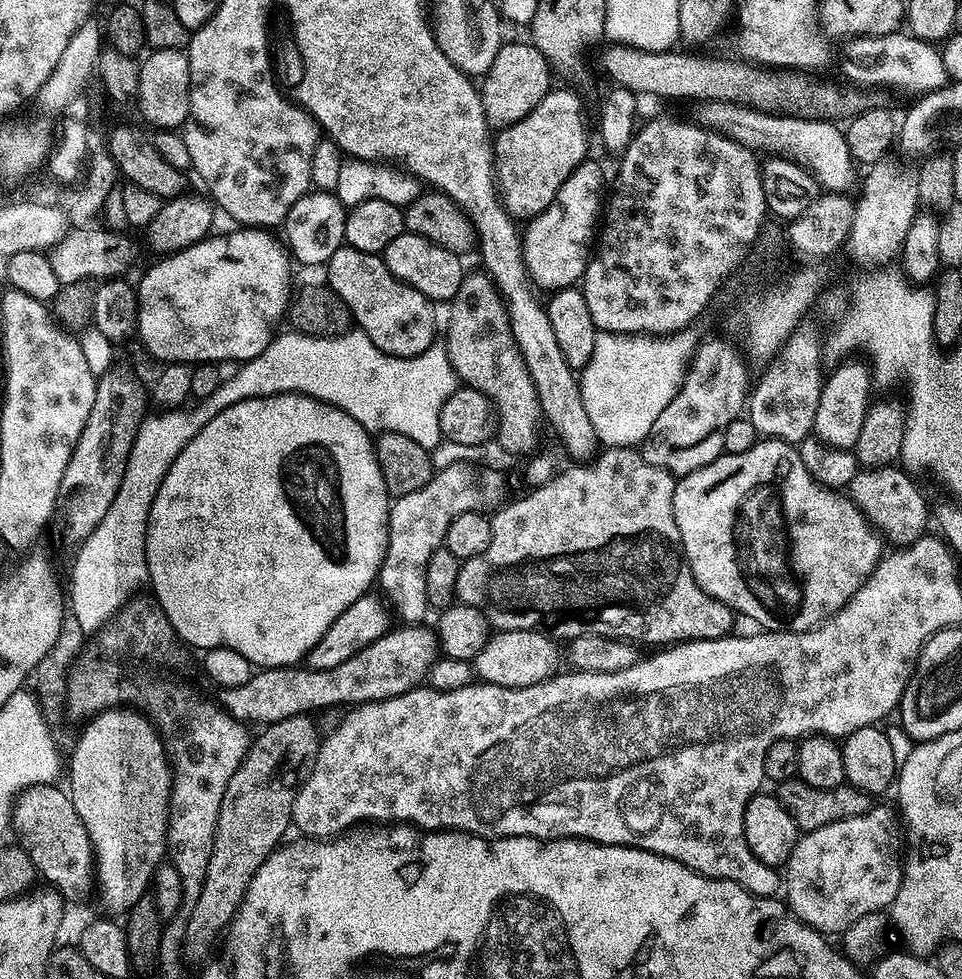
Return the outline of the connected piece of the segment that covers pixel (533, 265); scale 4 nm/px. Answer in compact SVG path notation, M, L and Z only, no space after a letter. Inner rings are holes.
M586 158L581 162L574 170L574 174L570 174L570 178L566 178L566 182L562 182L562 190L558 190L554 202L550 202L550 206L546 206L546 210L542 210L542 214L527 221L526 227L523 229L524 265L528 267L531 283L537 289L570 288L579 285L584 279L584 271L588 269L590 249L598 236L598 221L602 216L602 205L606 200L606 184L604 188L606 177L602 172L601 161L592 159Z

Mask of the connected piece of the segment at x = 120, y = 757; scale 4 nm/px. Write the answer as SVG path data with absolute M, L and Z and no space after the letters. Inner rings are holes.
M126 706L111 708L108 712L99 712L91 720L83 725L80 737L76 740L76 745L72 748L72 761L67 761L66 774L68 770L68 784L66 791L74 802L74 810L78 810L78 818L82 818L82 826L86 826L88 837L92 843L92 855L94 857L94 888L98 893L100 891L100 904L105 908L105 913L116 914L120 912L127 914L128 911L136 905L139 900L149 891L153 883L153 876L162 864L166 856L166 845L168 843L168 801L172 797L171 782L172 771L168 766L168 756L164 753L164 743L161 740L151 720L141 715L140 712L131 710Z

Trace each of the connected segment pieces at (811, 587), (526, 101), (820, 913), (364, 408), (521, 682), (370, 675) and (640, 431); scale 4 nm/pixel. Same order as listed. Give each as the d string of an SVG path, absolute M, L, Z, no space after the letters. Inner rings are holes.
M757 439L756 445L746 450L746 454L719 456L714 462L679 477L674 490L674 522L678 522L678 534L684 547L684 556L702 591L718 598L718 602L732 609L733 613L740 615L741 612L746 619L753 620L756 626L770 632L804 632L807 628L823 624L864 585L866 578L870 578L876 564L882 559L881 537L863 514L856 509L856 503L847 495L822 486L810 474L810 470L802 466L799 447L795 444L787 444L784 440Z
M525 42L525 44L501 43L498 54L494 54L494 62L490 62L490 70L484 73L478 84L480 101L484 117L489 129L499 130L514 126L514 122L522 122L538 102L553 87L553 69L550 67L548 59L536 49L535 44Z
M873 806L866 814L818 826L818 830L803 833L797 839L782 872L782 888L785 893L788 891L786 903L792 915L821 934L842 934L850 925L858 922L862 914L883 912L892 905L904 876L902 824L897 813L893 809L892 812L888 808Z
M295 330L281 331L272 337L270 346L262 350L254 358L243 361L232 377L221 379L218 390L209 396L201 396L195 401L192 409L188 406L179 410L164 410L160 416L149 415L140 424L134 446L128 455L128 465L124 471L122 482L118 486L118 494L114 502L110 502L110 510L106 510L106 518L98 522L94 531L84 539L76 552L76 561L72 564L72 585L67 585L66 600L70 605L70 616L84 632L94 634L100 630L122 608L129 596L140 583L148 580L148 559L146 558L146 534L148 533L148 515L156 497L162 478L168 473L172 460L178 458L181 450L200 433L222 410L234 406L243 400L259 396L276 396L280 392L299 392L302 396L313 396L316 400L324 400L341 408L350 418L354 418L369 434L393 432L406 434L406 438L414 438L418 446L436 450L442 444L440 434L440 411L442 402L450 398L454 387L452 363L448 361L448 352L444 346L433 346L420 356L388 356L365 332L349 330L343 336L306 336Z
M530 630L493 631L482 650L476 655L474 672L485 684L497 684L503 688L525 688L551 680L561 671L562 648L551 636Z
M412 622L400 626L404 628L393 627L385 636L354 654L354 658L346 658L342 666L334 666L330 670L314 670L307 666L261 668L253 671L246 682L224 688L218 702L236 720L267 726L286 718L315 713L315 708L336 708L339 704L355 706L401 696L423 685L438 659L438 636L431 627L424 626L423 623Z
M683 330L679 332L669 332L667 334L629 334L626 332L602 332L597 331L596 341L594 342L594 354L590 362L579 373L580 393L582 394L582 406L586 406L586 415L590 417L590 422L596 431L596 439L604 448L630 448L639 445L648 436L650 426L654 426L654 421L666 406L678 394L678 390L684 384L684 376L688 373L688 367L692 363L692 357L696 353L698 339L692 333L692 330Z

